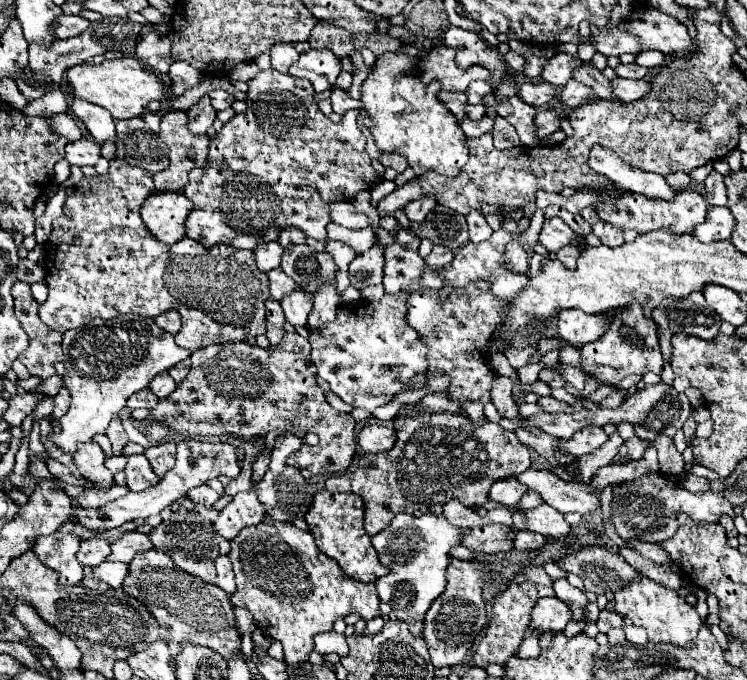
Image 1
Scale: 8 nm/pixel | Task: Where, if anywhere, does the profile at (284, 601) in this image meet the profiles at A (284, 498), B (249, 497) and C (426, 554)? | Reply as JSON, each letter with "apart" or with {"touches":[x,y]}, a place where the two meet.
{"A":{"touches":[280,522]},"B":{"touches":[245,528]},"C":{"touches":[377,592]}}

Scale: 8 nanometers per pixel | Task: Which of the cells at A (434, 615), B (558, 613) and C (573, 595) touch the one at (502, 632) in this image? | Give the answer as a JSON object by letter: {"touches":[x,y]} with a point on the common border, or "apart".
{"A":{"touches":[481,634]},"B":{"touches":[529,620]},"C":{"touches":[553,589]}}

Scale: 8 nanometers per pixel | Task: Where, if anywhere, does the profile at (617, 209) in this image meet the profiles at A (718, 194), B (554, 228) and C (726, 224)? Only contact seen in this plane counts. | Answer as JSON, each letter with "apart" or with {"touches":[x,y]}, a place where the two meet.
{"A":{"touches":[705,198]},"B":"apart","C":{"touches":[702,222]}}

